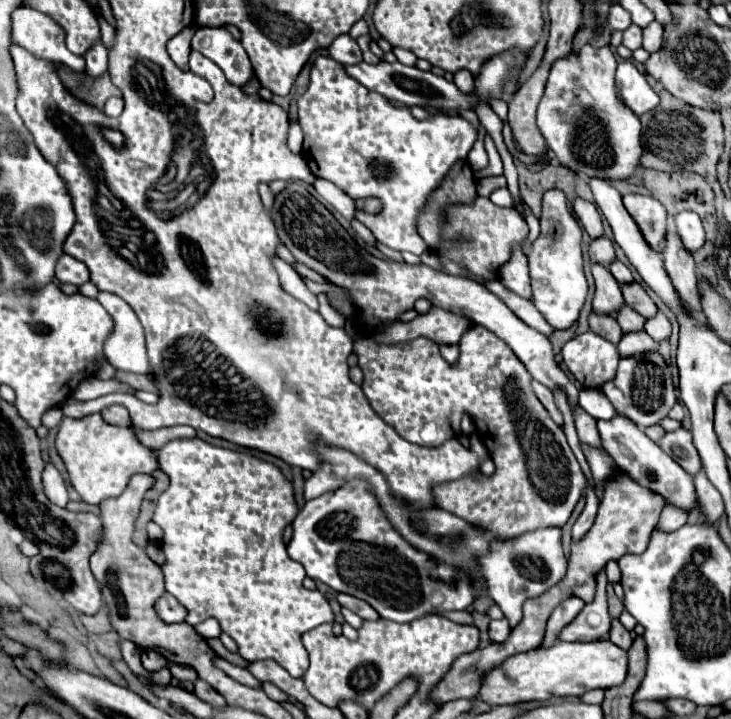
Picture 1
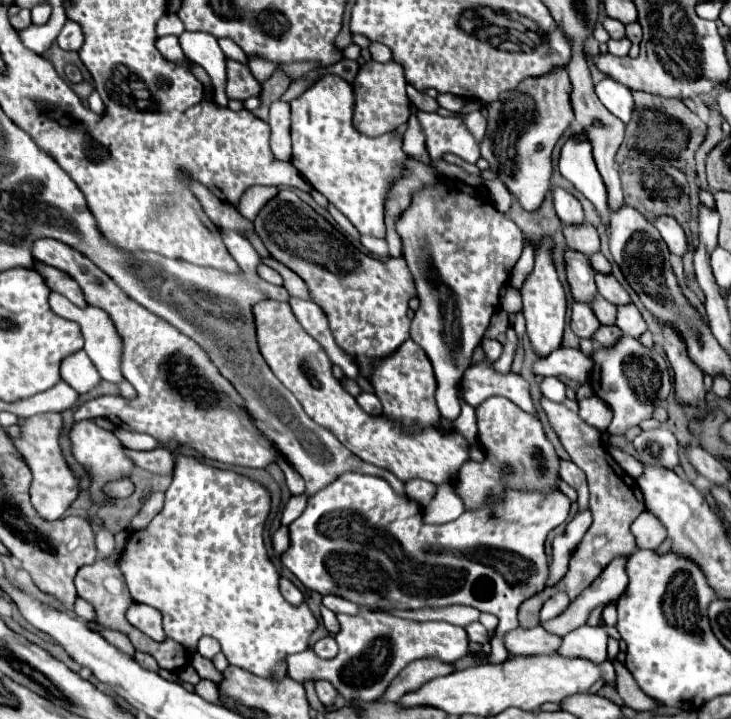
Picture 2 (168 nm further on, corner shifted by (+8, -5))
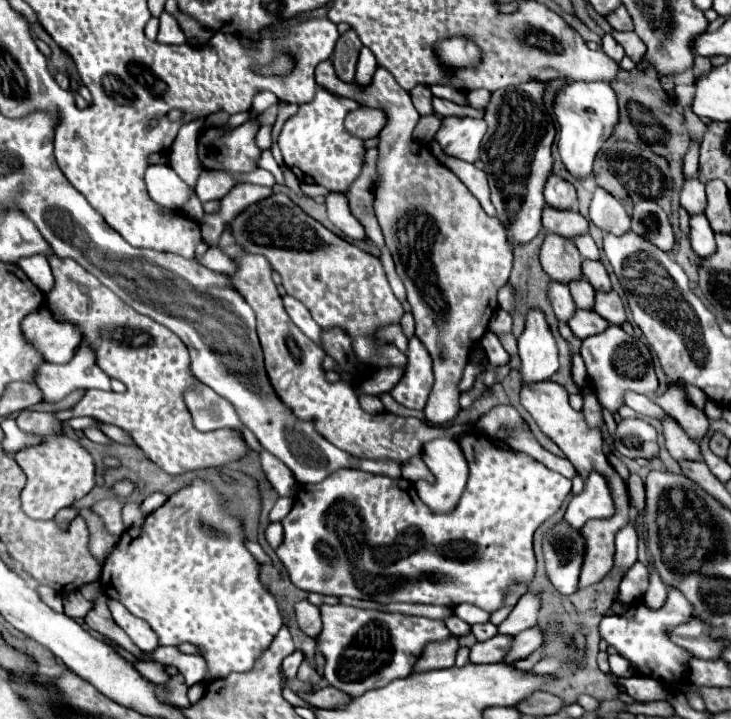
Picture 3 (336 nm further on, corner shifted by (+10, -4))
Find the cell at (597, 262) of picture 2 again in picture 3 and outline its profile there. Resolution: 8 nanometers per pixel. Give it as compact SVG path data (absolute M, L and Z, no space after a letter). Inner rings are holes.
M588 234L576 238L574 244L576 244L576 248L580 250L582 258L586 258L586 260L600 260L600 250L598 250L598 246L594 244L594 240L592 240Z

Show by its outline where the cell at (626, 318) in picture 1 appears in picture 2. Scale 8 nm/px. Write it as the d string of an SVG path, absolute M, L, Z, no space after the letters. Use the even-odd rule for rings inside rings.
M596 295L596 297L590 301L590 307L594 309L594 315L598 317L600 323L604 323L604 325L612 325L612 323L614 323L616 309L614 309L612 303L608 303L606 299L602 299L600 295Z

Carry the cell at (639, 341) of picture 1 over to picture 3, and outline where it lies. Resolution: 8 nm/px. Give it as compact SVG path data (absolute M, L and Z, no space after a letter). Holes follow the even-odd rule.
M576 310L576 318L572 318L572 322L568 322L568 326L572 328L572 332L578 338L588 338L594 334L600 334L608 328L608 322L604 318L600 318L600 314L590 312L590 310Z

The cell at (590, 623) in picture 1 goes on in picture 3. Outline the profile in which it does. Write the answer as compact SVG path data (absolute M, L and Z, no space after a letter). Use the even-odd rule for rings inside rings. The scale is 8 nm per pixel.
M496 634L494 638L486 642L476 642L470 648L470 662L476 664L490 664L490 662L504 662L514 636L508 634Z

